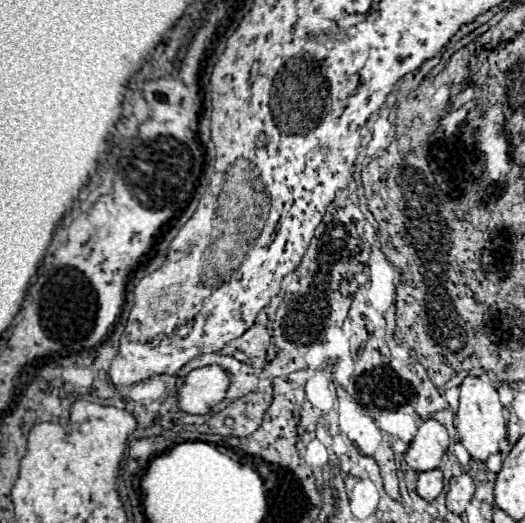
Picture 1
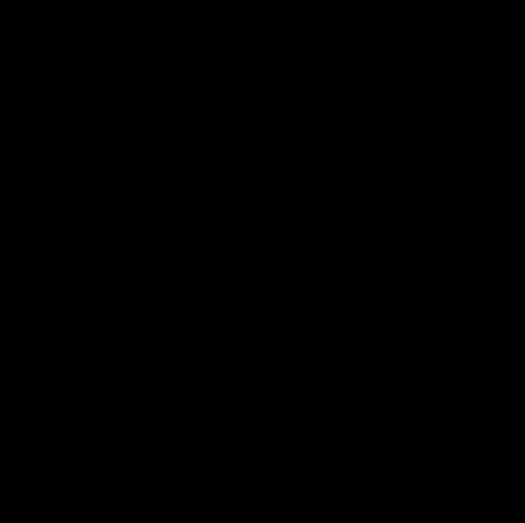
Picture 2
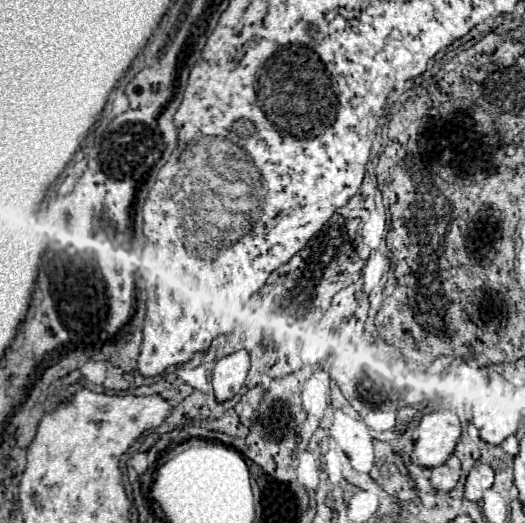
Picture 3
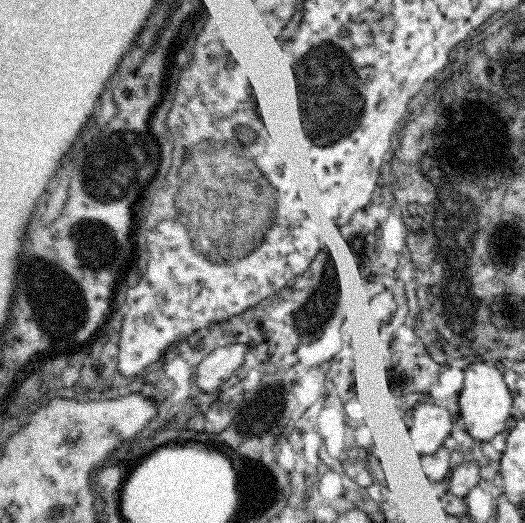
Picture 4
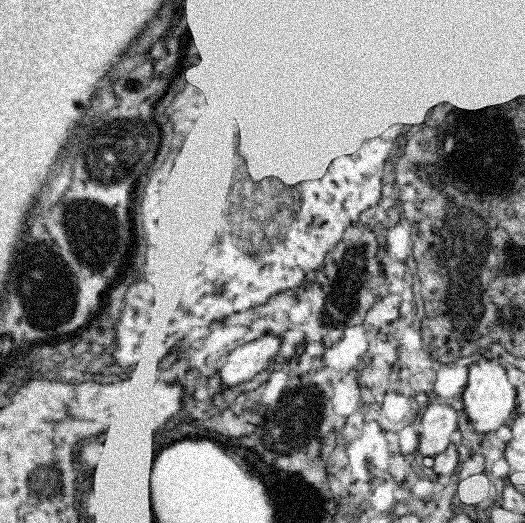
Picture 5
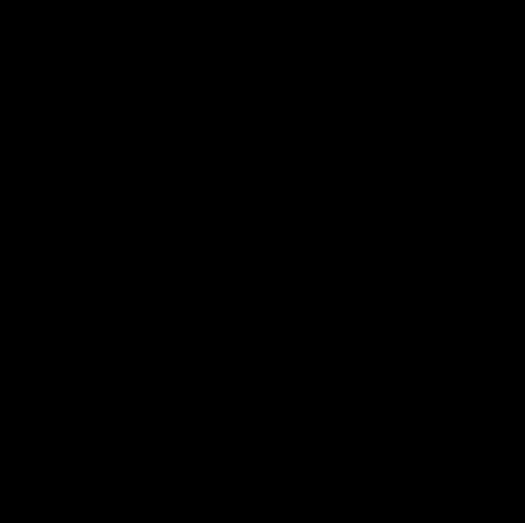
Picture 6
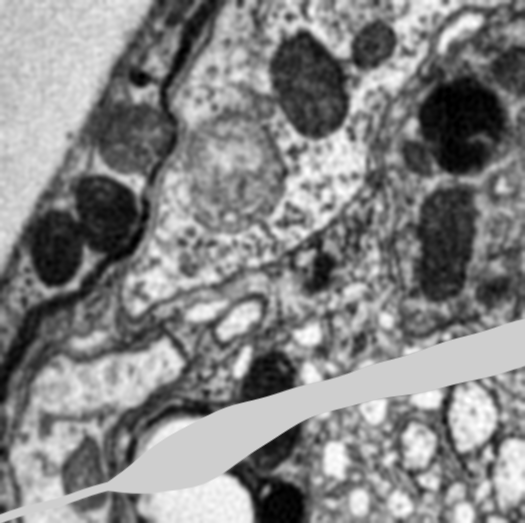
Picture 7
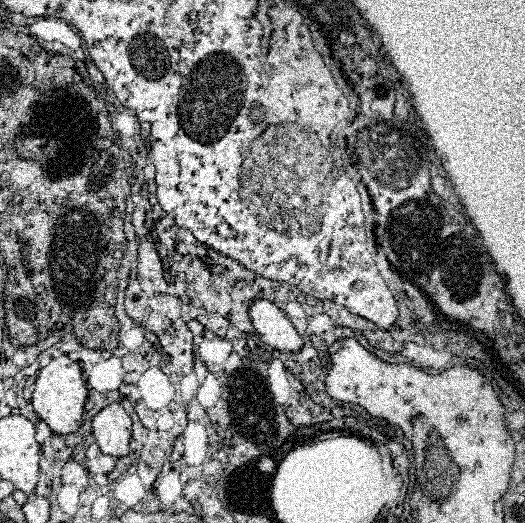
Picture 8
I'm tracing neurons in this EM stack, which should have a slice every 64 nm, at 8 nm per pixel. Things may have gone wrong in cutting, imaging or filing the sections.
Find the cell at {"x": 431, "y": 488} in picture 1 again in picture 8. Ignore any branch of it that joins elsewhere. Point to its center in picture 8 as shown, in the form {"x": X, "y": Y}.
{"x": 96, "y": 464}

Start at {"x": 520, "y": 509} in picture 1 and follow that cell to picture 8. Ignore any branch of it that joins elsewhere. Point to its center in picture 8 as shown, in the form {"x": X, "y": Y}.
{"x": 10, "y": 441}

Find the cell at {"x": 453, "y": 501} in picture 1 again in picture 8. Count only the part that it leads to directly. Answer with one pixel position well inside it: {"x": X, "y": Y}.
{"x": 72, "y": 472}

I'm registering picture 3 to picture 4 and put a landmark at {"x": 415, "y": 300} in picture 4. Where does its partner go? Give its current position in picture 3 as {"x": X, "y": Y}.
{"x": 383, "y": 294}

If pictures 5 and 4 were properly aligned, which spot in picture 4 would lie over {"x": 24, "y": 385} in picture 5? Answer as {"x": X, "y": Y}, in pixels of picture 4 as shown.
{"x": 38, "y": 401}

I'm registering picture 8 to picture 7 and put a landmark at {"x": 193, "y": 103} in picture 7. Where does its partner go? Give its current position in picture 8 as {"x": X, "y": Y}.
{"x": 328, "y": 115}

